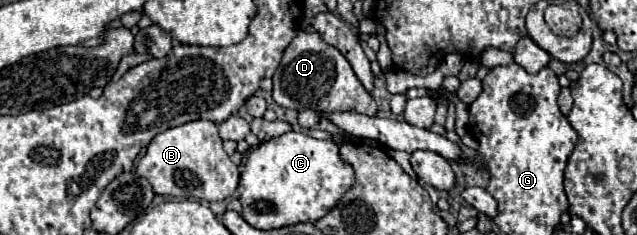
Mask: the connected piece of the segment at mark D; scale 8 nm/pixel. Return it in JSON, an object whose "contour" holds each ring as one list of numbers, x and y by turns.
{"contour":[[298,31,284,51,284,57,274,73,272,97,278,105,296,111,358,111,364,115,376,115,378,111,376,101,362,87,344,55,336,47,328,45,318,33,306,31]]}

